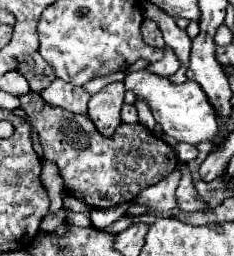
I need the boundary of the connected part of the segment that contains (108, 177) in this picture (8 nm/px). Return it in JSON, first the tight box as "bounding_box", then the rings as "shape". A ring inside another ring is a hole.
{"bounding_box":[20,91,178,209],"shape":[[[34,91],[20,97],[20,107],[26,111],[38,131],[44,157],[52,163],[58,163],[66,191],[92,209],[110,209],[110,205],[132,201],[134,195],[138,195],[144,187],[162,181],[178,165],[174,147],[140,123],[122,123],[112,137],[104,137],[98,135],[98,129],[90,123],[88,115],[46,107],[42,97]]]}

